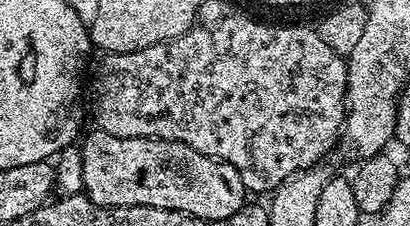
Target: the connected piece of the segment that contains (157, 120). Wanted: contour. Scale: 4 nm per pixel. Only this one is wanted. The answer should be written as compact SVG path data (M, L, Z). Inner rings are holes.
M223 17L211 29L196 25L175 40L153 44L140 51L106 54L102 59L93 75L89 97L89 115L92 115L96 128L109 135L117 135L118 138L155 137L163 141L185 143L202 154L237 167L245 187L252 194L270 194L295 173L318 166L322 162L319 160L334 147L335 140L340 140L347 112L347 63L344 57L333 51L333 47L326 45L325 39L321 39L314 28L306 29L303 25L266 25L251 17Z

